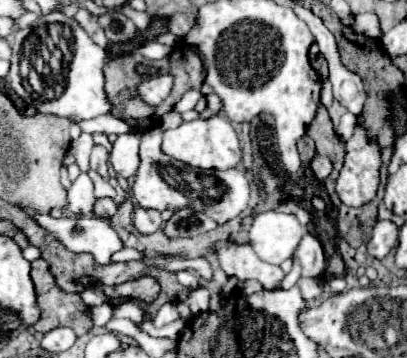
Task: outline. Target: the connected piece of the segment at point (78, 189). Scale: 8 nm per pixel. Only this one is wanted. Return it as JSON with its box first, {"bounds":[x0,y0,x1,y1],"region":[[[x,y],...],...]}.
{"bounds":[68,172,96,214],"region":[[[82,172],[68,190],[68,208],[74,214],[92,214],[96,196],[94,196],[94,184],[86,172]]]}

